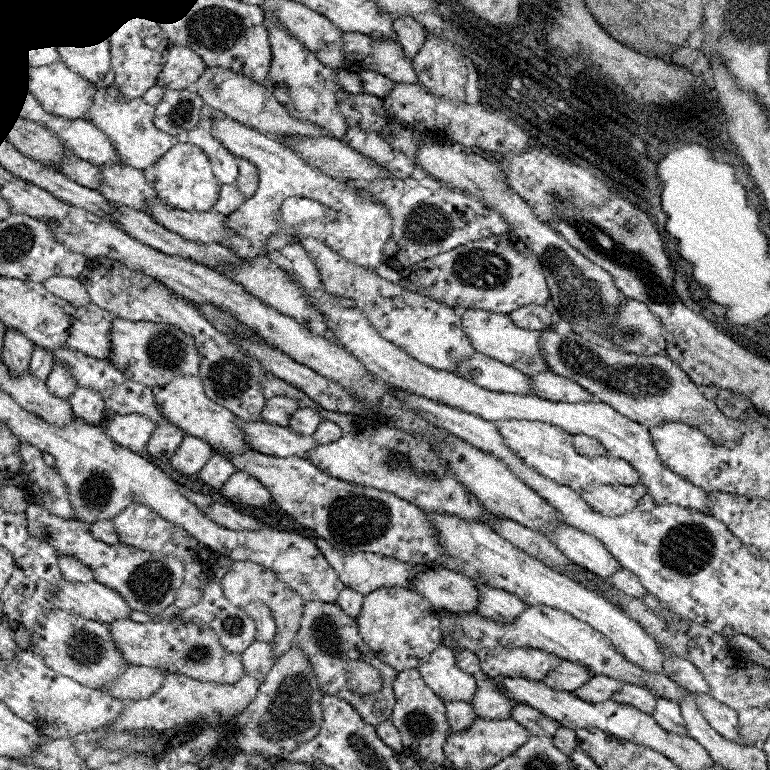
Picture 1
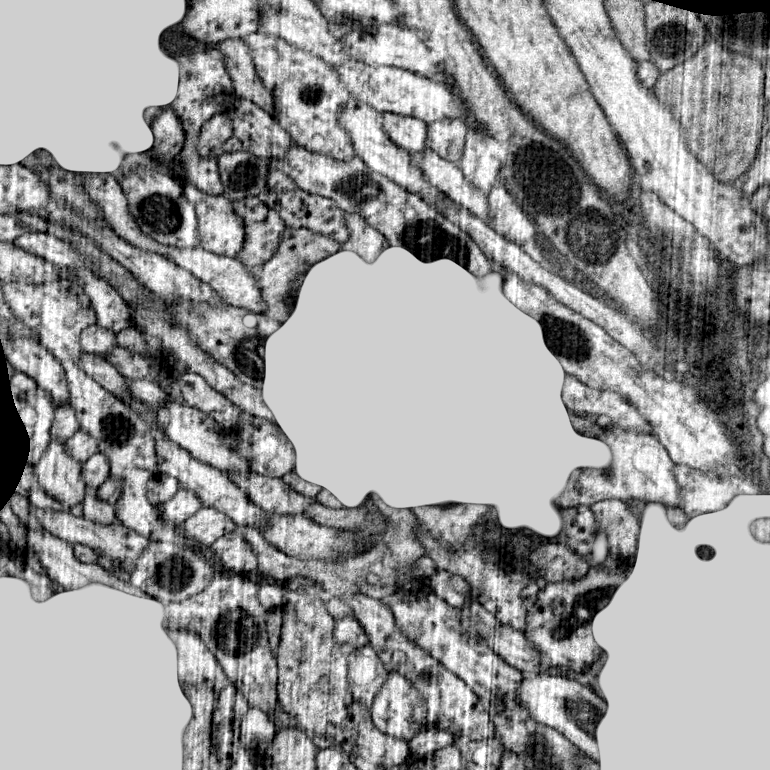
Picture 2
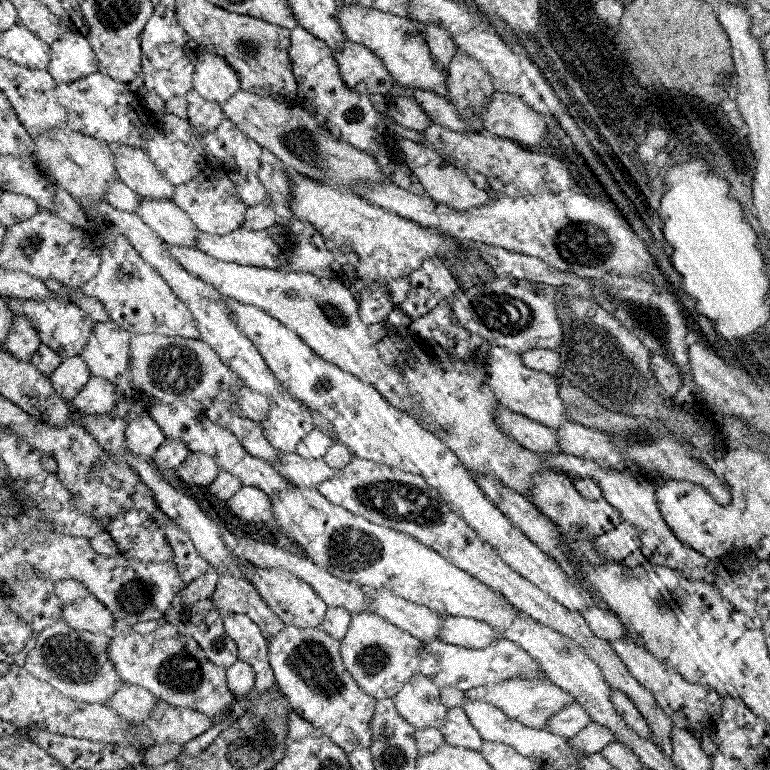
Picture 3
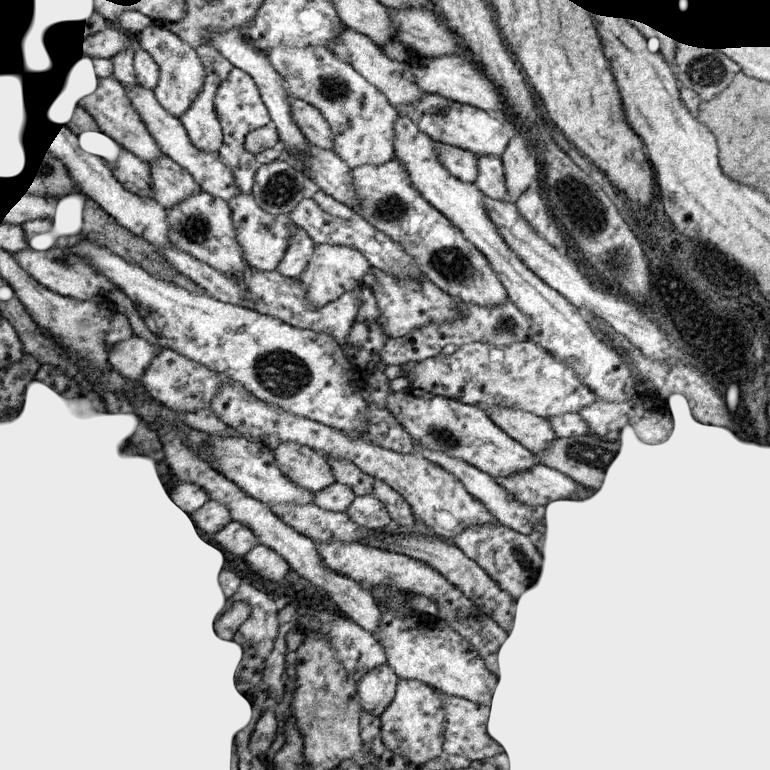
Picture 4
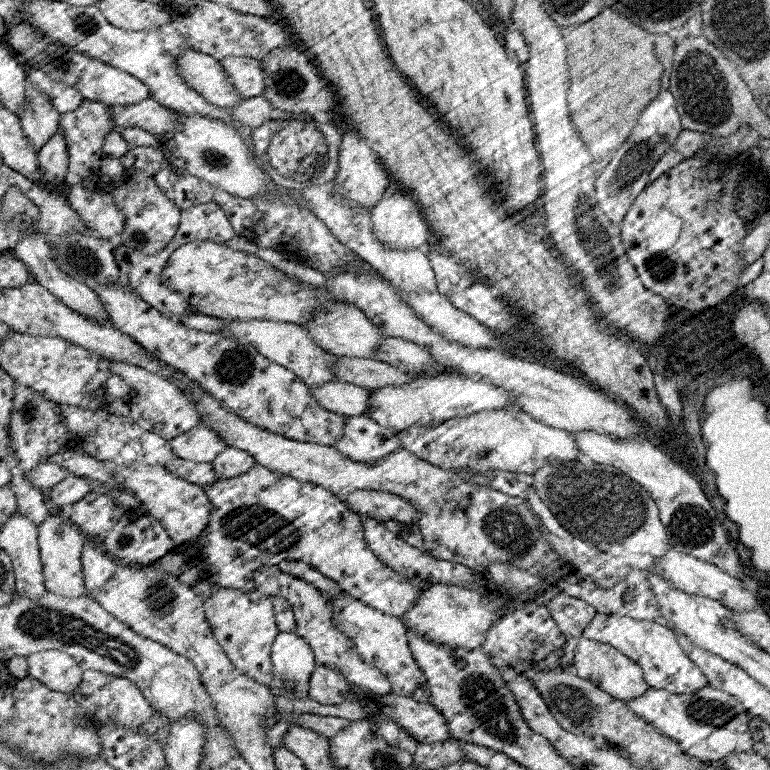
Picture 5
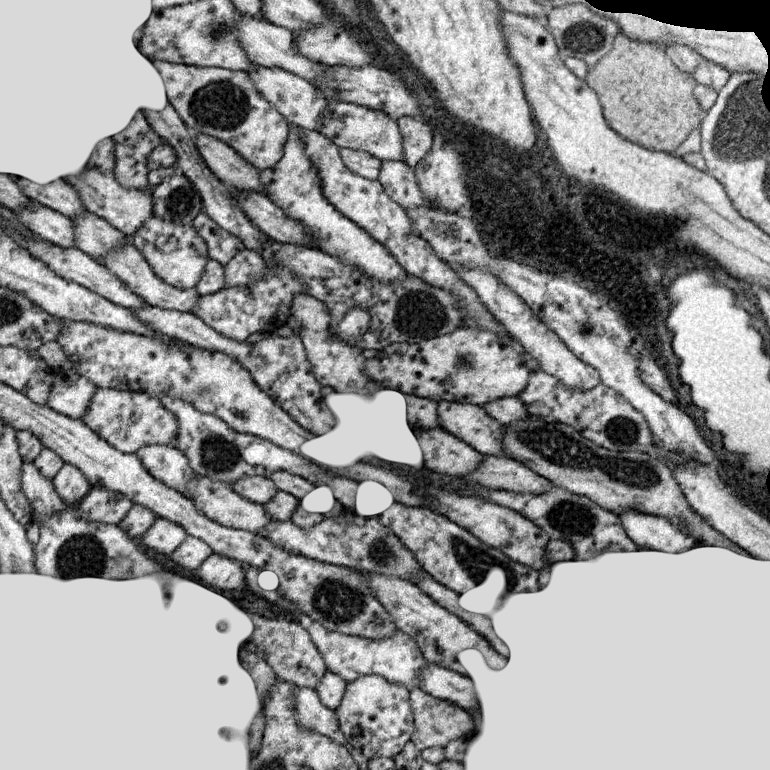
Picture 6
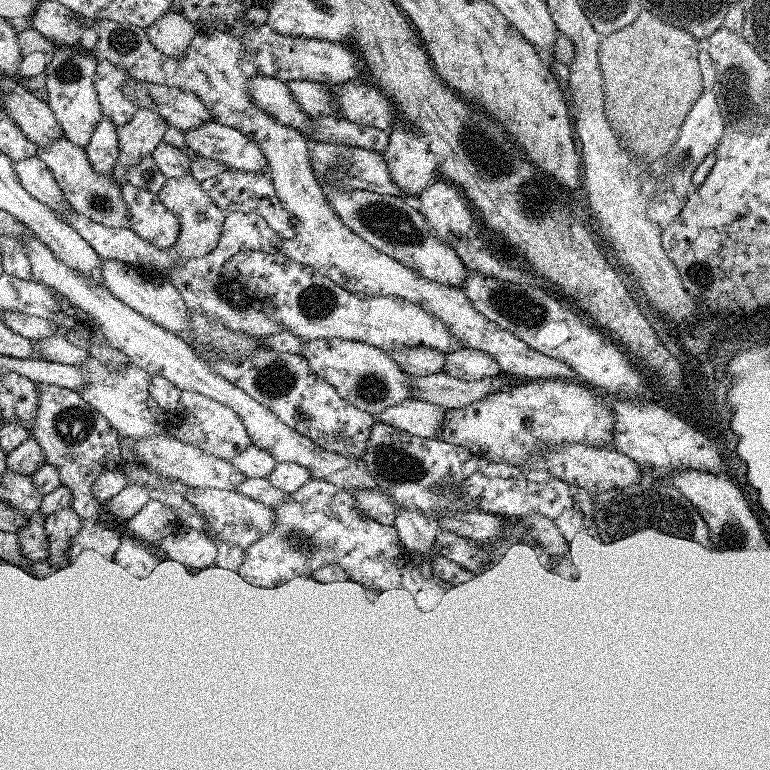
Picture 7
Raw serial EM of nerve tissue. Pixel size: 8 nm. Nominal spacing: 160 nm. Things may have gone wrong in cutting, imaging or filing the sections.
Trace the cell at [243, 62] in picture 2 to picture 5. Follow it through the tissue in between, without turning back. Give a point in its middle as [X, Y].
[121, 10]

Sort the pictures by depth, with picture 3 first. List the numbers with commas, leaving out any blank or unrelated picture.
3, 1, 6, 4, 2, 7, 5

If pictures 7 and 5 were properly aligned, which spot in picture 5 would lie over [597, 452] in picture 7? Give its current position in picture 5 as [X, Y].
[557, 437]

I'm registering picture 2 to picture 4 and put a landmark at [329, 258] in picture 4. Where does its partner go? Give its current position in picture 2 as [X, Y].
[302, 239]

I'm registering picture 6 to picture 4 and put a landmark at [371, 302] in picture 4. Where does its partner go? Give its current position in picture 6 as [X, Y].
[279, 311]

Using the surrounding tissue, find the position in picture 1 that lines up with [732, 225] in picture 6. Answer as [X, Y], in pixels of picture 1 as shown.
[730, 124]

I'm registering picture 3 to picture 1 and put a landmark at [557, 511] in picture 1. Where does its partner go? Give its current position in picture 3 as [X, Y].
[547, 557]

